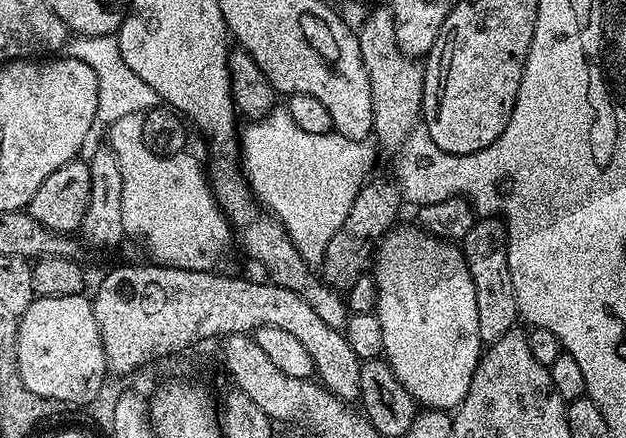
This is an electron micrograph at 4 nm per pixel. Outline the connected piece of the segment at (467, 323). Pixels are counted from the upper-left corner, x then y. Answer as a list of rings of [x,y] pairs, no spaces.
[[[412,223],[403,224],[390,228],[382,236],[371,264],[376,288],[375,315],[383,330],[383,359],[395,370],[395,378],[403,382],[418,405],[429,410],[455,410],[465,400],[483,351],[475,283],[462,249],[456,243],[432,236]]]

